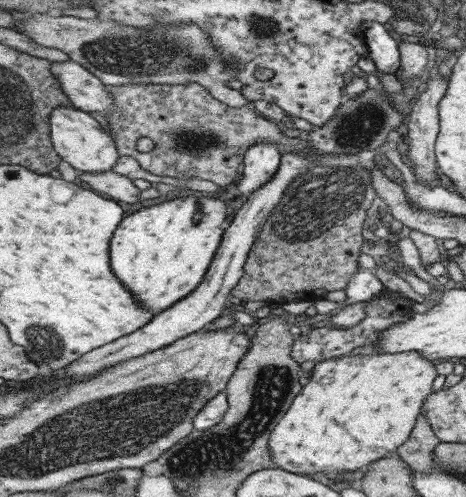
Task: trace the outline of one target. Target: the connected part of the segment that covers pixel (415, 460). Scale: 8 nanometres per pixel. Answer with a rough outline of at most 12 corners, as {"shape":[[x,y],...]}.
{"shape":[[418,414],[394,451],[412,471],[430,475],[440,441]]}

